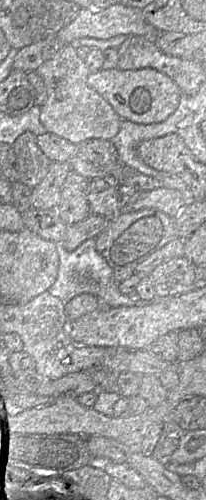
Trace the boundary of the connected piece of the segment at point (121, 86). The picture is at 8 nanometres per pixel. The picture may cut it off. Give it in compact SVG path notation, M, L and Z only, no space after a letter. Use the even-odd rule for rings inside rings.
M152 68L100 69L90 72L88 84L112 106L122 120L137 124L152 124L166 120L178 108L182 96L179 86L173 79Z

